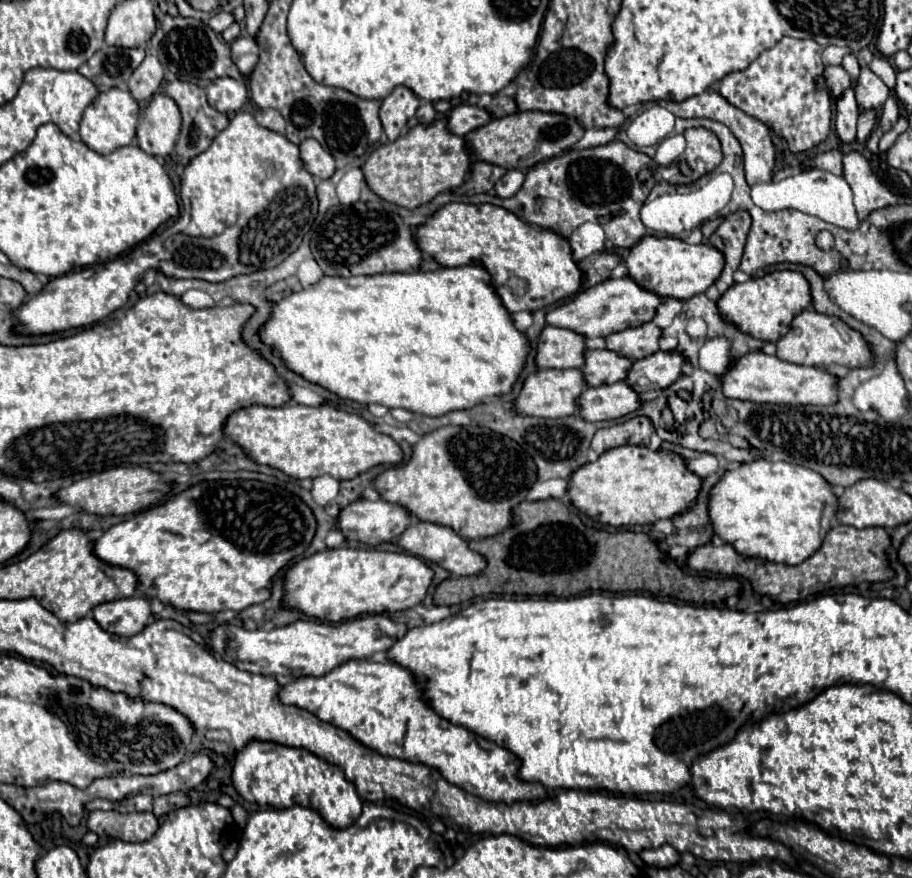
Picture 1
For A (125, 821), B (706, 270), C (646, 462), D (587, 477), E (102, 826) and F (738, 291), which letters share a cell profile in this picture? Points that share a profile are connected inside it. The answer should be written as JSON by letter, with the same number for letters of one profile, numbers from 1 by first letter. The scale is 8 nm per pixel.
{"A":1,"B":2,"C":3,"D":3,"E":1,"F":4}

